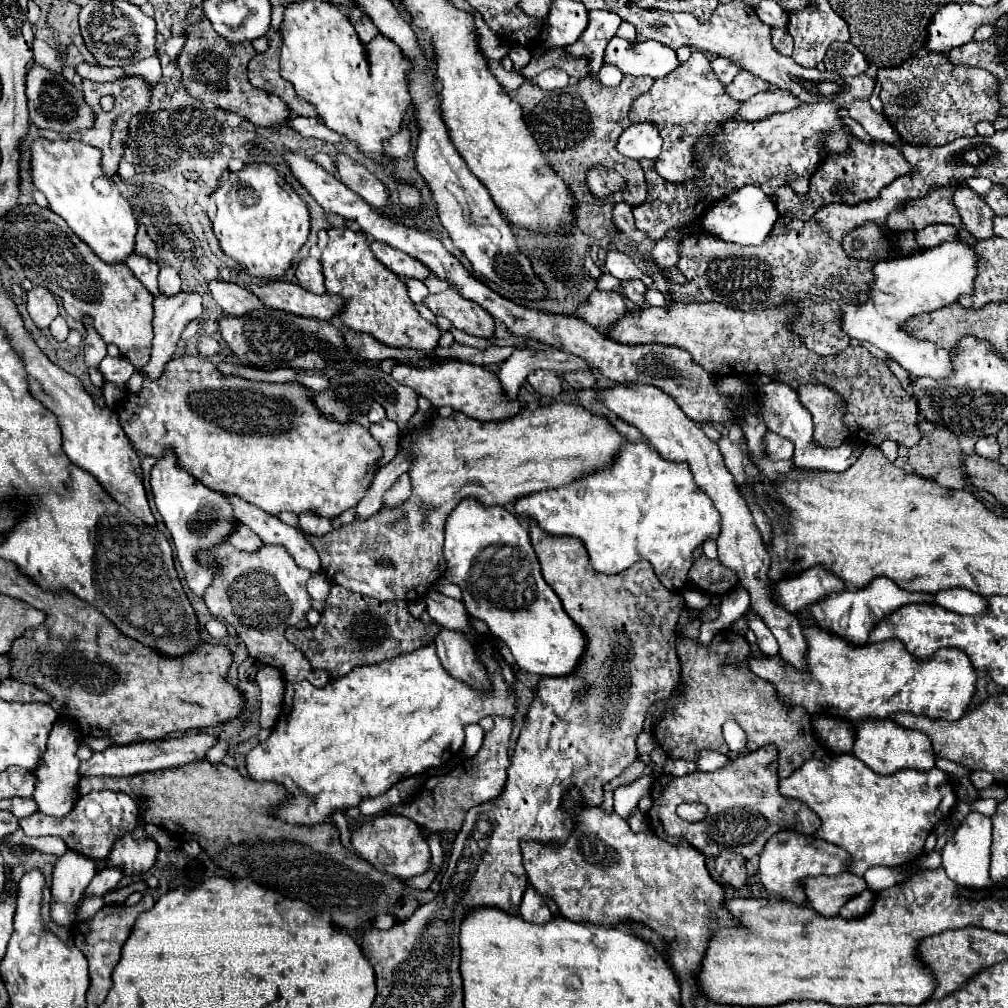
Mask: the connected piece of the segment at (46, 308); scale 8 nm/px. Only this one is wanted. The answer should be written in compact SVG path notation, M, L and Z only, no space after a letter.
M34 286L28 292L26 308L28 308L30 318L34 320L34 324L38 328L48 328L50 322L58 316L58 304L56 304L54 296L42 286Z

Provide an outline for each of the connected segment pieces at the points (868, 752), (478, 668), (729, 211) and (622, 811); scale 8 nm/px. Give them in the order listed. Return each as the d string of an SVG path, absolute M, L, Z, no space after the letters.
M862 720L856 724L856 742L854 756L860 758L870 770L876 774L894 774L904 768L912 768L918 772L928 772L936 766L936 756L932 752L930 738L918 730L906 730L892 720Z
M442 628L434 642L438 648L438 658L450 676L462 680L464 684L472 684L472 688L480 692L492 690L488 672L480 664L474 644L464 634Z
M744 186L744 188L736 188L736 192L714 202L706 210L704 220L700 220L700 224L706 234L712 234L720 240L742 244L742 246L760 246L766 240L766 236L772 232L776 220L778 220L778 212L776 212L774 198L760 192L760 188L756 186Z
M642 776L640 780L634 780L628 786L620 786L614 792L614 812L620 814L622 818L628 818L630 812L638 806L638 800L646 794L650 794L652 786L652 776Z

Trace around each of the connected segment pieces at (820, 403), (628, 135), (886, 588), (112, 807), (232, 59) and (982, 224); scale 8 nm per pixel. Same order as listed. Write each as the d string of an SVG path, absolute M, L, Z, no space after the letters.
M806 384L798 388L800 402L810 410L814 422L814 444L838 446L848 438L848 428L842 422L844 400L822 384Z
M630 124L626 132L618 140L618 152L622 156L634 158L634 160L656 160L662 150L662 140L660 140L660 130L656 124Z
M876 578L866 588L844 590L842 594L830 594L826 600L822 600L818 604L812 604L810 606L810 612L812 612L814 620L816 620L816 624L820 624L820 628L824 628L824 630L828 630L832 634L842 636L850 644L866 644L870 630L886 614L894 612L896 608L900 608L904 604L914 604L914 602L934 602L934 596L932 594L908 592L908 590L902 590L894 580Z
M90 792L90 794L84 794L74 804L72 812L68 812L68 816L62 816L62 818L34 812L32 816L20 820L20 828L24 830L26 836L48 836L48 834L60 836L68 844L70 850L80 852L82 856L88 856L92 860L106 860L108 854L112 852L112 844L120 836L132 832L130 826L142 826L144 834L148 838L152 838L162 852L178 852L180 850L180 844L176 840L172 840L164 830L142 822L138 818L136 804L132 802L130 796L124 796L122 792Z
M202 18L198 24L190 26L184 36L186 36L186 44L176 60L182 72L182 84L188 96L200 102L212 102L224 110L232 110L256 126L282 124L288 118L288 108L278 96L258 90L248 82L246 66L250 58L256 56L256 50L252 48L250 42L228 44L228 40L220 40L212 24L208 24L208 18Z
M966 184L956 188L954 204L962 216L962 224L968 234L972 234L976 240L994 238L992 232L994 212L974 190L970 190Z

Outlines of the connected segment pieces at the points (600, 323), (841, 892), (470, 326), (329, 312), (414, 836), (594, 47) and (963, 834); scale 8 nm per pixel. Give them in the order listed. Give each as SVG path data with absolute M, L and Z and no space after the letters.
M594 290L588 296L588 300L576 308L576 316L586 320L600 334L604 334L610 324L622 318L624 312L626 312L626 304L624 304L622 294L604 292L604 290Z
M844 872L840 876L816 876L804 882L808 894L808 906L812 906L822 916L836 916L842 904L852 900L852 896L868 890L862 876Z
M452 288L442 294L430 294L424 300L424 306L430 308L434 316L448 318L458 330L466 334L480 338L490 338L494 334L494 318L484 312L482 306L462 298Z
M270 280L264 284L250 284L248 290L258 296L258 300L276 310L286 310L298 316L306 318L318 318L318 320L330 320L336 316L342 308L342 298L332 294L314 294L306 288L282 282L282 280Z
M398 814L376 816L352 832L350 844L354 846L356 854L368 860L374 868L380 868L380 872L388 872L392 876L400 876L400 880L424 874L428 870L430 848L426 840L420 836L418 824L410 818Z
M592 10L588 26L580 40L572 44L572 52L590 58L590 76L598 80L598 70L604 62L606 44L616 36L618 26L622 24L620 16L606 10Z
M970 812L966 820L956 828L954 836L942 848L942 868L946 876L960 884L962 888L988 888L992 886L988 868L990 868L990 844L992 844L992 822L980 812Z

